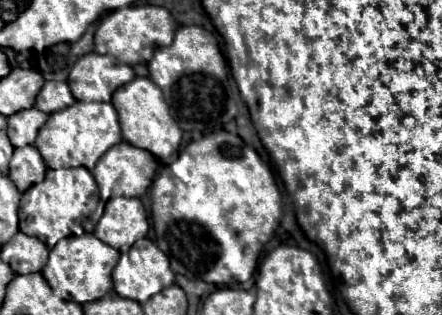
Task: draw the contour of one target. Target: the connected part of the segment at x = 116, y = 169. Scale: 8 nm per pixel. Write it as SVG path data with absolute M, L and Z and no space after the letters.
M121 142L109 148L93 168L93 176L101 190L101 200L109 200L111 196L143 196L151 186L157 172L157 160L151 152L131 146L129 142Z

